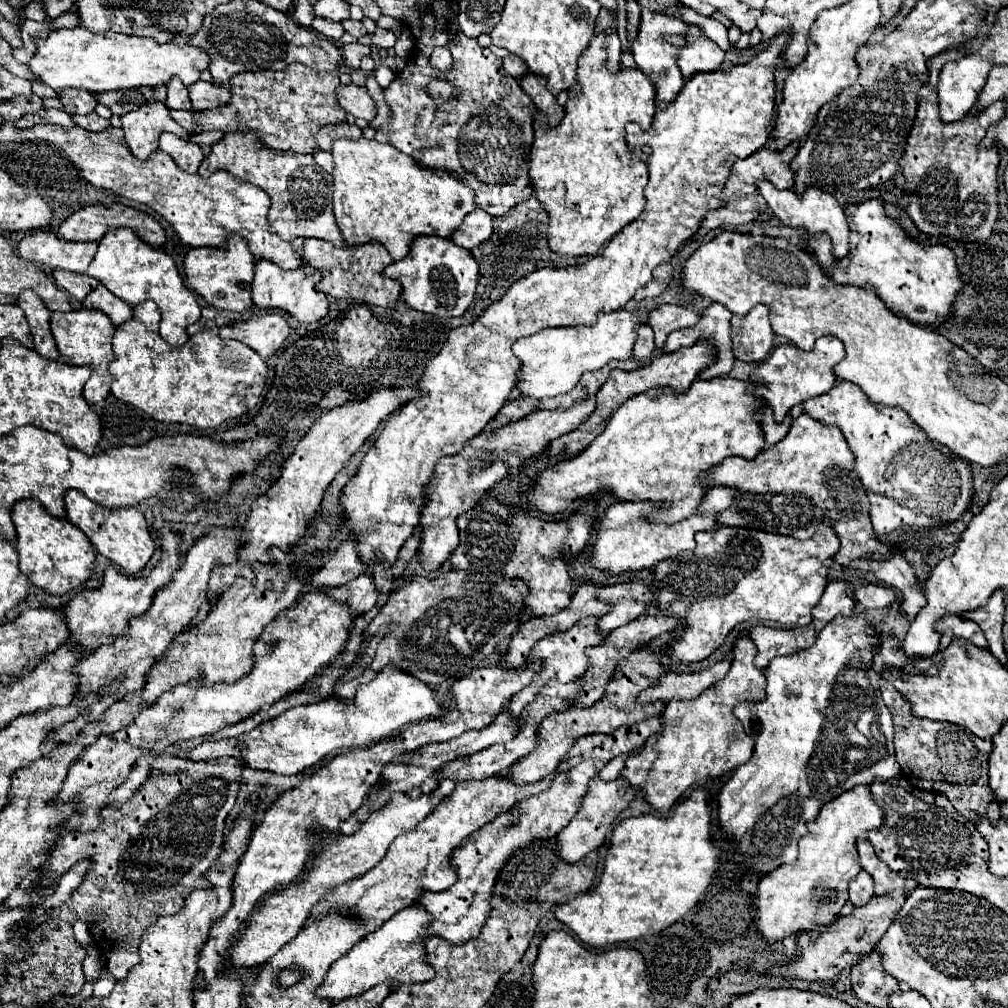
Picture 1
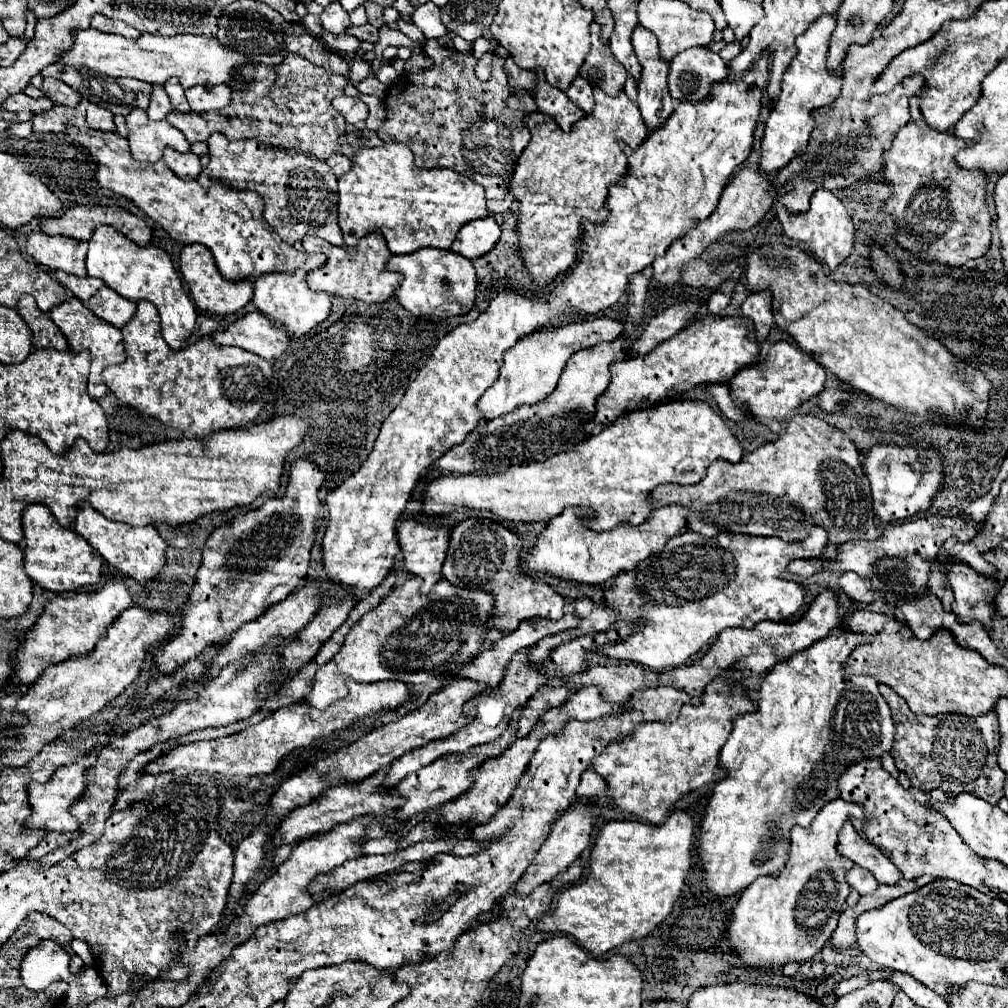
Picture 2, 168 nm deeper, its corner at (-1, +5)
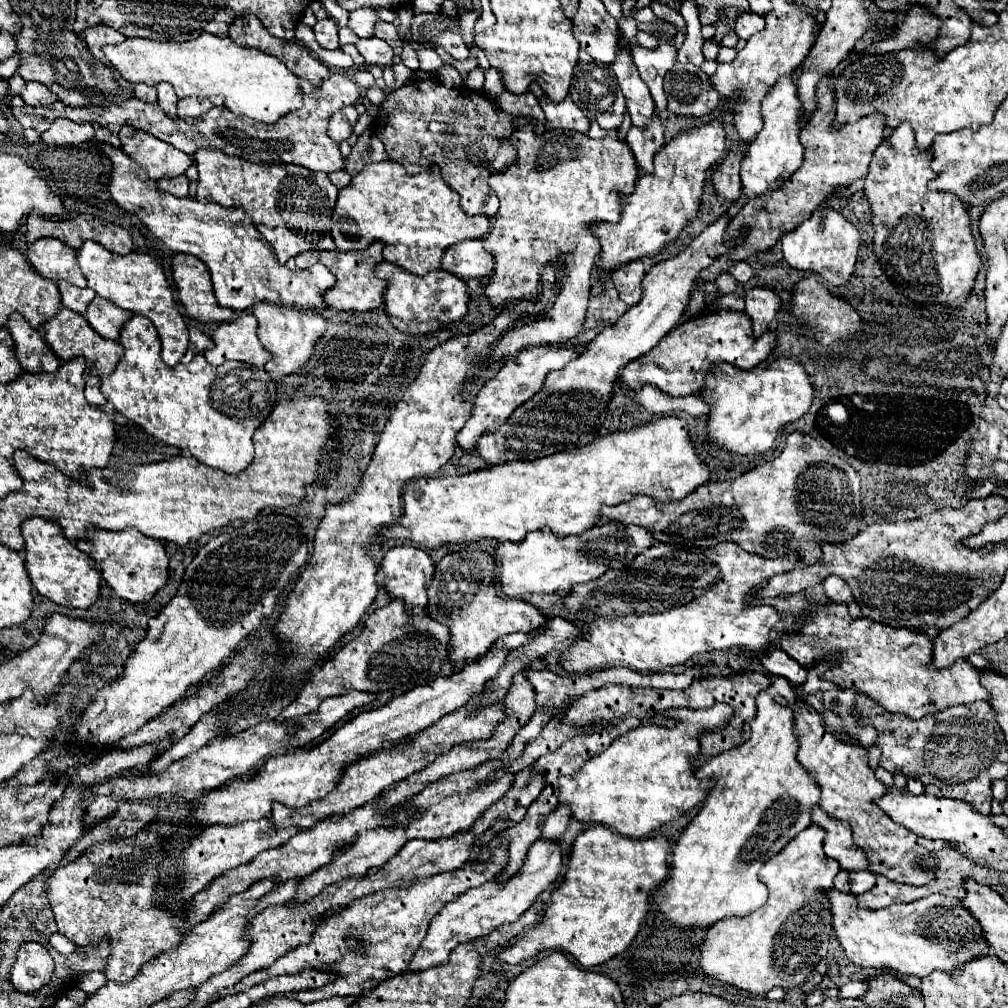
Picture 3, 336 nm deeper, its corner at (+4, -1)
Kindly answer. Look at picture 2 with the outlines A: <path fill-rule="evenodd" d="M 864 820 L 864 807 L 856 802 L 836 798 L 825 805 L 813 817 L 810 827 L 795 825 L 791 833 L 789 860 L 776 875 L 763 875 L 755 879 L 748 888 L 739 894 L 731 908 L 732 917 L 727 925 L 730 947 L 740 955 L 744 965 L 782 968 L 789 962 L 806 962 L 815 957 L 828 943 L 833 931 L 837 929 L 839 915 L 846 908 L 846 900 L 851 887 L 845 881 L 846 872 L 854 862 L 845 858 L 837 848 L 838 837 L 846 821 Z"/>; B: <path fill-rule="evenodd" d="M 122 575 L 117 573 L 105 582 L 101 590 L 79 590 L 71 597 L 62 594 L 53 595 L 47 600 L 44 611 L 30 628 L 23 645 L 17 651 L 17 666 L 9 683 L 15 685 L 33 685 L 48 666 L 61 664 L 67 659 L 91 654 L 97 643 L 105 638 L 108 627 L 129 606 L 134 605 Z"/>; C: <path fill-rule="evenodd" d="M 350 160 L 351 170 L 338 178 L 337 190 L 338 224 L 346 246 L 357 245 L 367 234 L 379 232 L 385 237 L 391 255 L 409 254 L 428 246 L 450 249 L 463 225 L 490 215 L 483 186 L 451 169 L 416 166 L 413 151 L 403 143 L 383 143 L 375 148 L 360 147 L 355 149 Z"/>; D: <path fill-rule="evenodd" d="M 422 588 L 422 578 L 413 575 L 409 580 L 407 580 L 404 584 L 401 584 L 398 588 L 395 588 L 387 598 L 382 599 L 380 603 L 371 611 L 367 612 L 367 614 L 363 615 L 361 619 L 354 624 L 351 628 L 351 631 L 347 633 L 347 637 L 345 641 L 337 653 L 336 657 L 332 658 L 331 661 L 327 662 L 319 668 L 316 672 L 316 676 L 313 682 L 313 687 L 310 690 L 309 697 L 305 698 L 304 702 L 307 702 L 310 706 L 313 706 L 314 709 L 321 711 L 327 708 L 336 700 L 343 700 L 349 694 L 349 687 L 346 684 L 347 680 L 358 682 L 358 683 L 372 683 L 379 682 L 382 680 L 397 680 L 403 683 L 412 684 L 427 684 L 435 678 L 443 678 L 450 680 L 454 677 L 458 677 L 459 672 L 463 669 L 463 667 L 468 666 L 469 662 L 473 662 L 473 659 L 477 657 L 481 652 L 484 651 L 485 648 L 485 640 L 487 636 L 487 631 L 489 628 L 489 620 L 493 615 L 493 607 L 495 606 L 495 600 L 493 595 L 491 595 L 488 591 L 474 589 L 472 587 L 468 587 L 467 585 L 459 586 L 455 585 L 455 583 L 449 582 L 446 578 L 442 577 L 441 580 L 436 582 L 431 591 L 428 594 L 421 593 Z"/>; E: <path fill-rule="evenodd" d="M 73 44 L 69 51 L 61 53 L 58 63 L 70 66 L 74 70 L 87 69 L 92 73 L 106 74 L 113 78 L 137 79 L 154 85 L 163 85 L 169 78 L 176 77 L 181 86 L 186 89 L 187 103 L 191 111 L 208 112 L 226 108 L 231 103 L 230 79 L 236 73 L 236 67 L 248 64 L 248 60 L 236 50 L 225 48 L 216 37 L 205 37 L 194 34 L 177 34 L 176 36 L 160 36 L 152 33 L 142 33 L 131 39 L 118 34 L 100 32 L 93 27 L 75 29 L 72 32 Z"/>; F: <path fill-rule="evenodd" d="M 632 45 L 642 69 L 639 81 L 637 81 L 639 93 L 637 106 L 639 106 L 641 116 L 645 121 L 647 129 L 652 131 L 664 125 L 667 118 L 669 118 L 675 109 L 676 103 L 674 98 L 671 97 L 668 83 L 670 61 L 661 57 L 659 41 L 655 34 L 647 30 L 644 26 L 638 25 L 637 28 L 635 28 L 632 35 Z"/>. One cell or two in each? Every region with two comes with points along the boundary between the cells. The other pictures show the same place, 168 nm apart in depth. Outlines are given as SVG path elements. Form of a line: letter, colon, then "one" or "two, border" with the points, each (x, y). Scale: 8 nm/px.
A: one
B: one
C: one
D: one
E: two, border (229, 85), (227, 83), (198, 84), (186, 89)
F: one

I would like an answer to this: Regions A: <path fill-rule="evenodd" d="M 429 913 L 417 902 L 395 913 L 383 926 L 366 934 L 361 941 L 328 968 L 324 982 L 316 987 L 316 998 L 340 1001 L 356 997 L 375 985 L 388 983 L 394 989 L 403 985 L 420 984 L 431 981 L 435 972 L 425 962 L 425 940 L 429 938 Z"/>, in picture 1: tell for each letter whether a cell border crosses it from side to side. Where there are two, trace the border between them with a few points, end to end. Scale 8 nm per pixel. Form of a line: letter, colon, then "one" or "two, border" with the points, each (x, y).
A: one

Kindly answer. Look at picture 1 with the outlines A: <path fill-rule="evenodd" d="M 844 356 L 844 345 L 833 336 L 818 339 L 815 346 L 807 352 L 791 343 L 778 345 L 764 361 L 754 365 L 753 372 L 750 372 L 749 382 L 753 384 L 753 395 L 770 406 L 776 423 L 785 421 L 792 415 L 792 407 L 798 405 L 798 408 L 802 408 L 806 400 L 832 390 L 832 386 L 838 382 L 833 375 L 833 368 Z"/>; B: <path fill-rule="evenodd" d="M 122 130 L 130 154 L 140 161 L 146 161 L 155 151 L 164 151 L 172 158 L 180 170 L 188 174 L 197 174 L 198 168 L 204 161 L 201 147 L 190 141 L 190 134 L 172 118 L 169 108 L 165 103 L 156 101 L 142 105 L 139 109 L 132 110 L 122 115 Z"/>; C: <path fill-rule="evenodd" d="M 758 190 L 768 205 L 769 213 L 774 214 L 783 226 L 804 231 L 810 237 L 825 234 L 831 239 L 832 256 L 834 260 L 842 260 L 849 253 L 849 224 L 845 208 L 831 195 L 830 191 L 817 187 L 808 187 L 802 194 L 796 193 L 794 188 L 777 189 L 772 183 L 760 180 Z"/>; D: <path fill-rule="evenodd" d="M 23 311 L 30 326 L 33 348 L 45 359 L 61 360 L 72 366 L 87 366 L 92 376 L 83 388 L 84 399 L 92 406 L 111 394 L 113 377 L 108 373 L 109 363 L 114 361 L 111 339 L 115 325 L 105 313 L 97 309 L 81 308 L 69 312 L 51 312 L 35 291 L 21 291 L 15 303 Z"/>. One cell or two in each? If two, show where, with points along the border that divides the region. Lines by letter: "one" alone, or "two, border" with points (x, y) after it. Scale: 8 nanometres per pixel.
A: one
B: two, border (189, 140), (176, 137), (171, 132), (164, 131), (158, 138), (159, 149)
C: one
D: two, border (51, 312), (49, 325), (59, 353), (59, 359)

